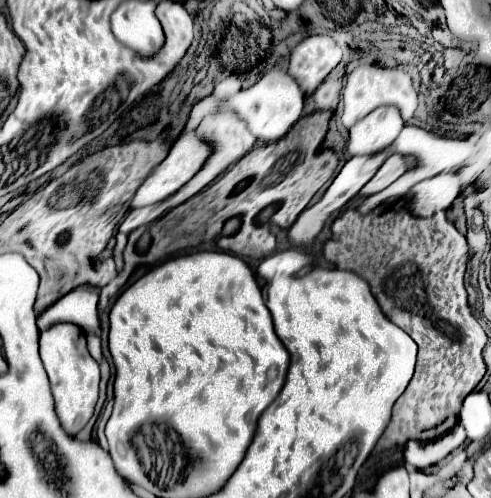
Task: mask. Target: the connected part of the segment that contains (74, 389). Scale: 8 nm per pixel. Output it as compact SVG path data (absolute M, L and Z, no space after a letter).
M56 323L56 327L42 331L40 333L40 357L50 377L52 397L54 397L60 425L68 435L76 435L94 415L94 407L98 401L98 383L100 383L100 369L86 349L84 331L76 327L74 323Z

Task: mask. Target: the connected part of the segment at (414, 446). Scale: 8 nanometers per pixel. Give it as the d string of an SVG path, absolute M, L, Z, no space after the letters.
M456 423L450 431L432 441L408 441L404 447L404 459L416 469L428 469L440 463L464 441L466 441L466 429L462 427L462 423Z

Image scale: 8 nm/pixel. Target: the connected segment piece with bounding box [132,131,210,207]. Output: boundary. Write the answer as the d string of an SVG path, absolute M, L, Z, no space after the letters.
M190 131L190 133L182 135L172 145L168 157L148 175L148 179L136 191L132 207L146 207L146 205L152 205L152 203L156 203L156 201L160 201L160 199L176 193L184 183L188 183L188 179L192 179L192 175L196 175L196 171L204 165L204 161L206 161L208 155L210 155L210 147L208 147L208 143L204 143L202 139L196 137L196 131Z

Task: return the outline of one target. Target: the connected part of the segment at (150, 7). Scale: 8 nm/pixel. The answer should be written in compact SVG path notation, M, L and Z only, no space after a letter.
M124 1L112 13L114 37L144 59L156 55L164 45L164 31L154 11L154 1Z

